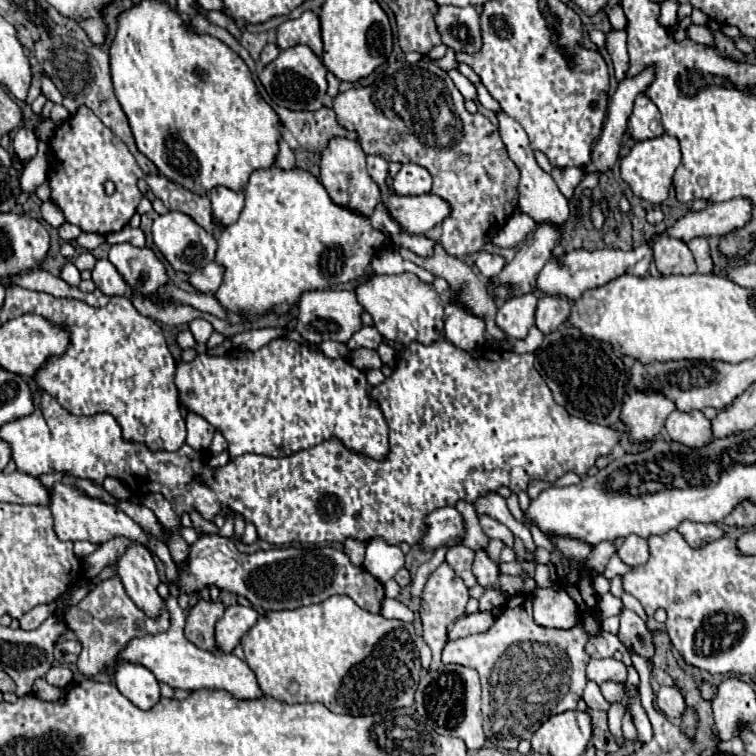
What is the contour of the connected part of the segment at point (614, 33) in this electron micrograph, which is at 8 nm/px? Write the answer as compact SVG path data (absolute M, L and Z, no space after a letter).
M610 30L606 32L606 50L614 62L616 78L624 80L624 72L628 68L628 54L626 54L626 32L624 30Z

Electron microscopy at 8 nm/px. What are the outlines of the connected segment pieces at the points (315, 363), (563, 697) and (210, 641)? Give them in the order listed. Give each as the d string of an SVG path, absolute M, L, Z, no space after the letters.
M280 338L256 352L236 350L234 356L198 354L190 364L178 364L174 380L182 404L206 418L218 432L224 434L232 458L246 452L264 456L290 456L332 436L340 438L346 448L376 460L382 460L388 452L388 426L380 408L376 408L376 402L368 398L370 384L366 382L364 372L344 358L328 358L320 352L310 352L298 342Z
M516 594L504 604L500 616L496 618L494 626L488 632L450 640L444 646L442 662L470 666L480 674L484 734L496 748L516 750L520 740L530 740L532 734L540 728L542 716L546 720L554 714L576 708L576 704L582 696L582 690L586 686L586 664L588 664L590 656L584 646L588 644L590 638L592 638L592 634L586 632L582 620L576 626L572 626L572 630L552 630L552 628L536 626L534 618L532 618L532 596Z
M198 596L198 604L188 612L186 616L186 628L184 636L188 642L196 644L202 650L216 652L216 642L214 642L214 624L218 618L222 618L226 606L222 602L206 602Z

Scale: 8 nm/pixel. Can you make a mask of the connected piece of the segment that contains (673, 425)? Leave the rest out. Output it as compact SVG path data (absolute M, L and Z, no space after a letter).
M674 410L666 418L664 426L666 426L672 440L686 444L686 446L700 448L700 446L708 444L708 440L712 438L710 420L700 410L692 410L692 412Z

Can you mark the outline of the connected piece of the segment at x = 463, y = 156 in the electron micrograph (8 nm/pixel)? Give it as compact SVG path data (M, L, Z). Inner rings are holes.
M398 60L390 64L370 86L340 92L334 98L332 108L346 130L358 132L358 142L366 154L378 154L388 162L396 160L402 164L408 160L424 166L432 174L432 194L442 196L452 206L450 216L442 222L440 236L440 244L448 254L464 258L482 250L484 244L490 242L504 228L506 220L514 214L518 206L520 170L510 160L506 146L498 134L498 128L480 112L470 114L464 108L462 94L456 90L448 74L436 64L424 60L408 64L406 60ZM390 132L394 132L394 140L384 142L386 134Z

